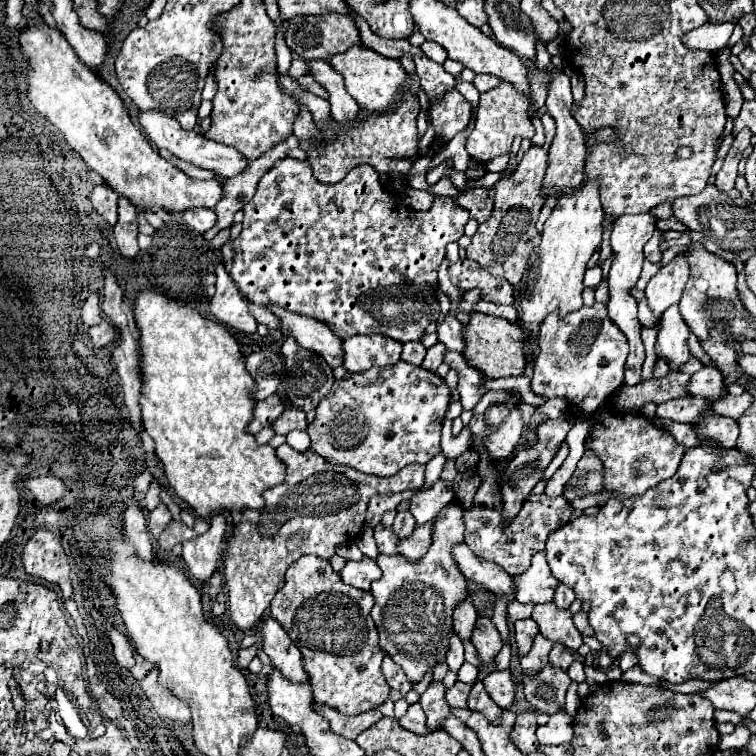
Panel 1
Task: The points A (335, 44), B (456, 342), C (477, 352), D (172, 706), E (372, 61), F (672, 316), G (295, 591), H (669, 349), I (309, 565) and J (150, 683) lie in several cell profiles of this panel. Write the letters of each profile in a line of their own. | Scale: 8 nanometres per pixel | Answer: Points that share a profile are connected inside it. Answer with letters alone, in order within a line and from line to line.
A
B
C
D J
E
F H
G I

